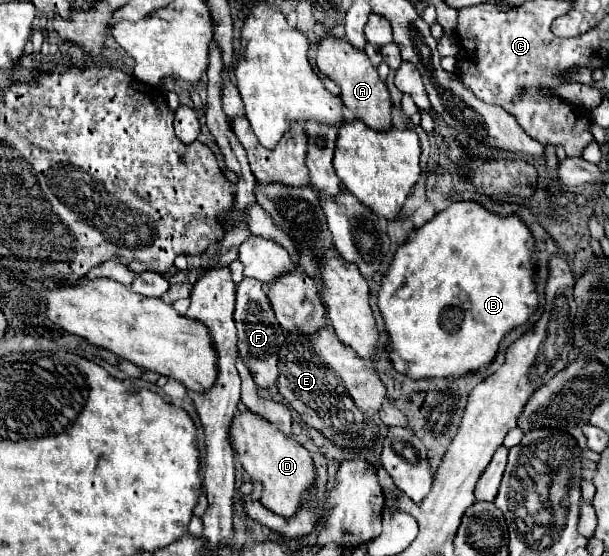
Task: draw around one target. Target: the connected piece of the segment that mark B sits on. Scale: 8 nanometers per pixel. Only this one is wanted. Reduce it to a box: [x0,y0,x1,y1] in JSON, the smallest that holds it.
[378,201,538,379]

